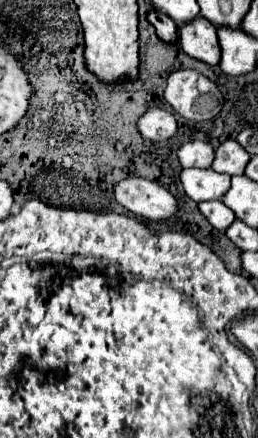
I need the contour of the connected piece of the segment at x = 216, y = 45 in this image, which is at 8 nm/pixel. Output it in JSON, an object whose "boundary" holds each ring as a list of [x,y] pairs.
{"boundary":[[[196,18],[194,22],[180,28],[178,34],[178,44],[188,56],[210,66],[216,66],[220,62],[220,42],[216,36],[216,28],[210,26],[210,22],[206,22],[204,18]]]}

